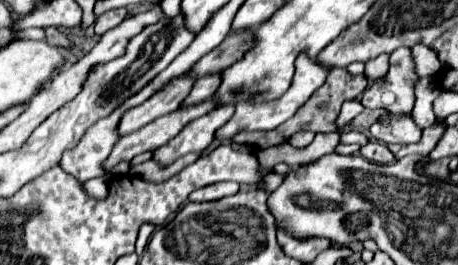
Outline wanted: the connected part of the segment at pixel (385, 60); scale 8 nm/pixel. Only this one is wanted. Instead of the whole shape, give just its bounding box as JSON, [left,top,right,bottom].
[364,54,389,80]

